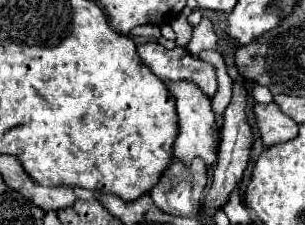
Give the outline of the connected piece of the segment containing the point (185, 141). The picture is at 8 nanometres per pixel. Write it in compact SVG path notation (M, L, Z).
M179 81L169 85L171 93L177 99L177 115L179 115L179 135L173 145L173 153L183 165L191 165L195 157L201 157L207 167L215 165L217 161L217 145L221 141L219 129L215 125L215 115L211 111L211 101L201 93L201 89L191 81Z

